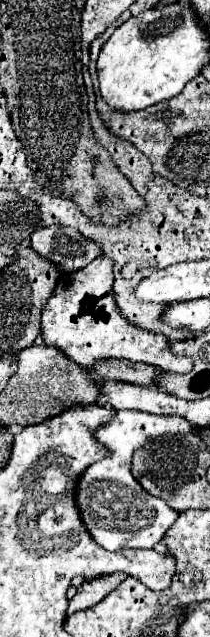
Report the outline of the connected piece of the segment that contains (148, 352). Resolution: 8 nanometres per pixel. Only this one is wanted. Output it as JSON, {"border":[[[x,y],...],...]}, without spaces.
{"border":[[[103,256],[89,266],[63,274],[43,310],[43,340],[61,348],[75,364],[91,368],[99,360],[125,358],[131,362],[145,362],[157,366],[165,372],[187,374],[193,368],[193,360],[187,356],[177,356],[169,350],[169,340],[163,334],[149,332],[131,324],[117,308],[113,298],[113,260]]]}

